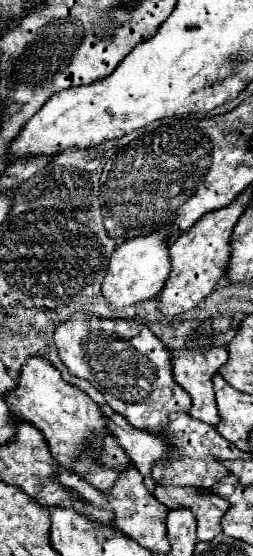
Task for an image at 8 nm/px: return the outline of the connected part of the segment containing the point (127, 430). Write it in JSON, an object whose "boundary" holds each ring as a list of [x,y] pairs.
{"boundary":[[[102,404],[100,410],[110,426],[110,432],[118,438],[118,444],[126,450],[134,466],[144,474],[146,488],[154,492],[156,484],[150,478],[150,468],[156,464],[156,460],[168,456],[168,444],[146,430],[136,430],[132,424],[126,424],[126,420],[110,410],[108,404]]]}

